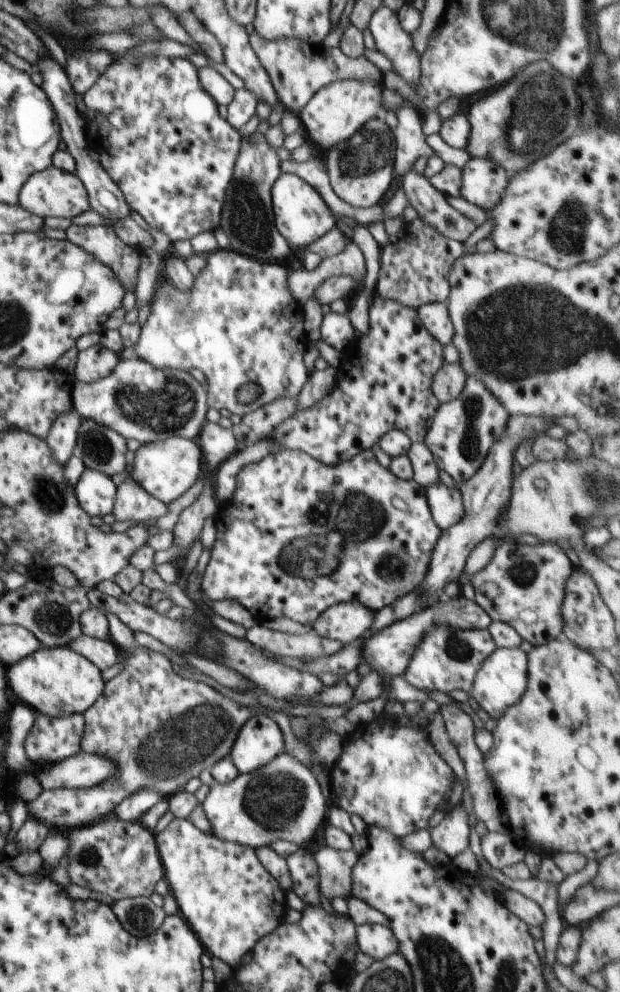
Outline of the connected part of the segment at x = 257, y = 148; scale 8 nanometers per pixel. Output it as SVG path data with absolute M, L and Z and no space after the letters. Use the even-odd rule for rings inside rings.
M257 131L252 136L244 137L234 164L233 182L226 190L219 228L228 236L229 249L254 258L257 262L285 263L290 252L295 252L279 234L272 208L270 190L281 174L281 162L277 149L268 144L264 134Z

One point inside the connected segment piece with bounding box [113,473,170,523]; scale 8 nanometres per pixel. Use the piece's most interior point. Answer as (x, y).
(132, 504)

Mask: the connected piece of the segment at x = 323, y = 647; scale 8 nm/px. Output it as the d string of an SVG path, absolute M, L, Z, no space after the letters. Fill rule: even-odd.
M260 624L249 628L245 639L258 649L267 650L274 656L284 656L284 658L332 656L338 650L342 650L343 646L342 642L318 636L313 630L308 634L295 635L270 630Z

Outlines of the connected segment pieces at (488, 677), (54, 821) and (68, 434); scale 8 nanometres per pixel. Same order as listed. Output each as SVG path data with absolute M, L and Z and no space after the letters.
M497 647L478 670L472 686L472 696L494 720L500 718L500 714L520 702L526 688L526 670L528 670L528 656L519 647Z
M106 612L106 618L109 624L109 639L119 650L126 652L124 670L105 683L101 698L82 713L84 736L80 740L80 746L83 752L110 758L118 768L118 772L108 782L102 782L101 785L92 788L42 790L38 798L30 802L30 806L26 804L28 817L36 818L42 824L66 826L66 828L80 828L93 824L110 815L122 800L142 788L154 790L162 794L162 798L185 791L190 778L199 778L204 770L210 771L218 760L229 757L237 733L244 726L244 722L254 715L251 708L226 698L212 686L196 680L187 680L175 674L167 656L140 646L134 638L133 631L120 621L118 616Z
M72 408L72 410L60 414L46 434L45 442L52 450L54 458L58 460L58 464L62 464L62 466L65 466L66 462L70 460L70 456L76 453L75 447L78 443L78 432L82 419L80 414Z

